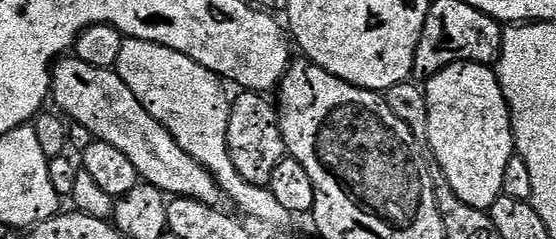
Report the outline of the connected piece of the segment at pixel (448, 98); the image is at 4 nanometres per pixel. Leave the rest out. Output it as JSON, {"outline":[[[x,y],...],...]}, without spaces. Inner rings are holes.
{"outline":[[[459,61],[434,75],[423,86],[428,108],[427,148],[436,156],[435,164],[444,172],[454,195],[475,209],[491,210],[492,205],[502,196],[503,179],[507,164],[514,156],[512,135],[512,113],[502,95],[500,81],[495,68],[476,65],[473,61]]]}

